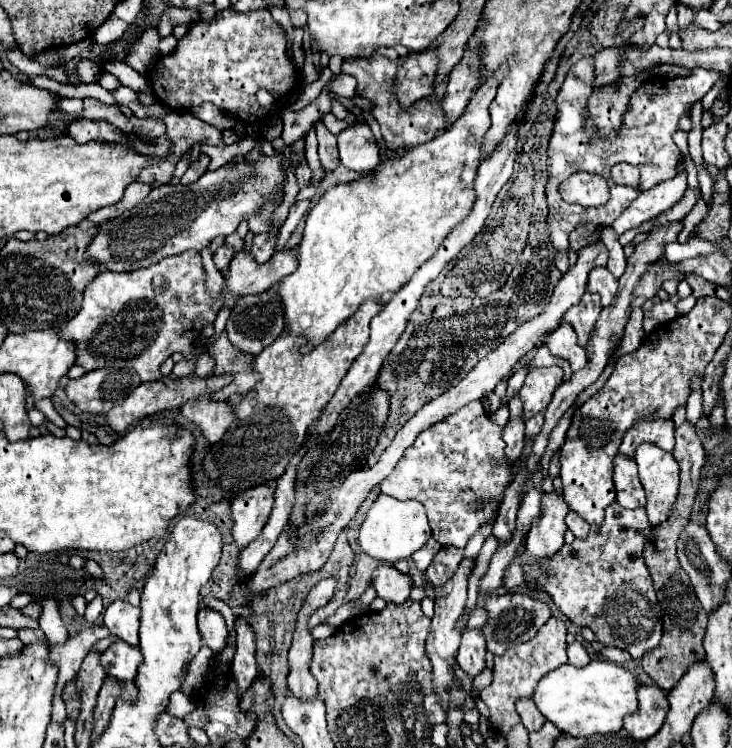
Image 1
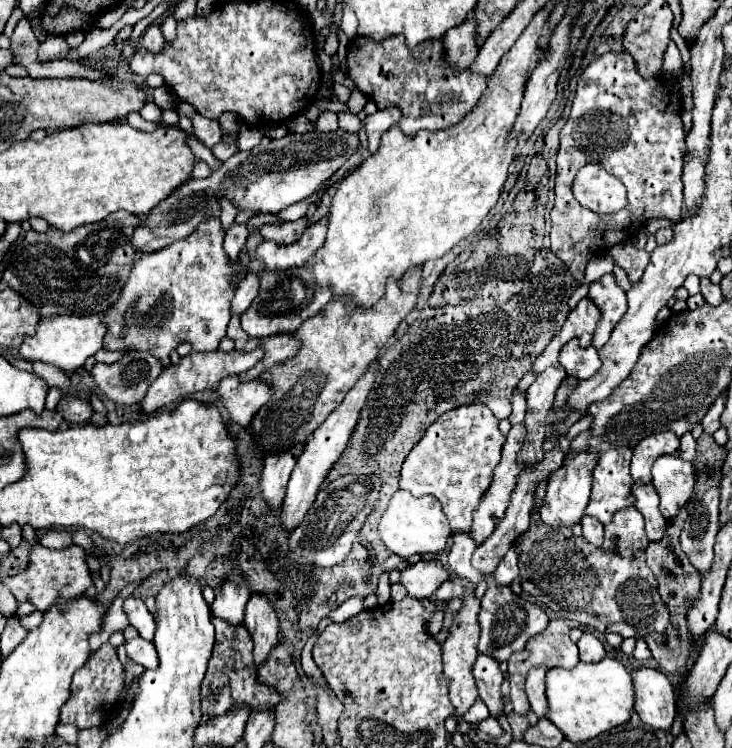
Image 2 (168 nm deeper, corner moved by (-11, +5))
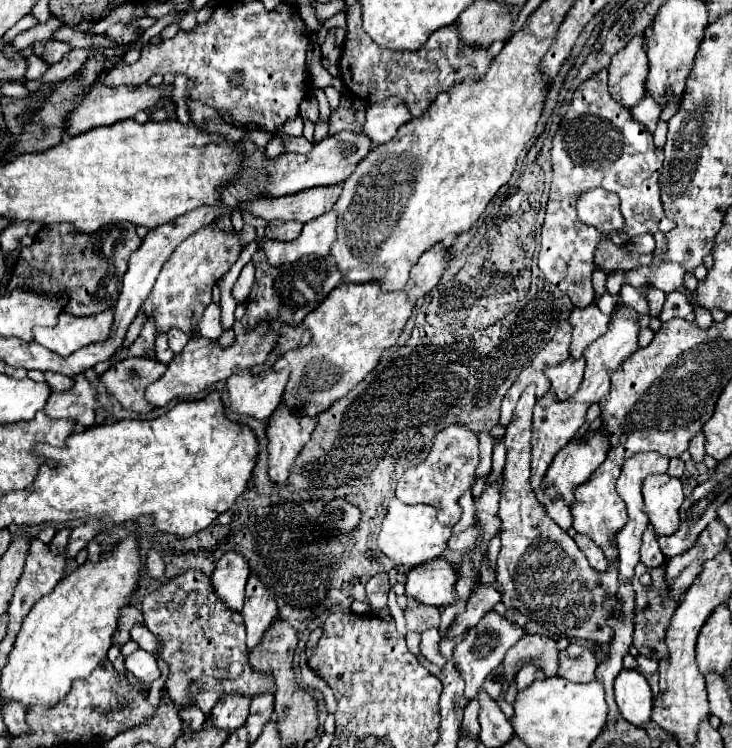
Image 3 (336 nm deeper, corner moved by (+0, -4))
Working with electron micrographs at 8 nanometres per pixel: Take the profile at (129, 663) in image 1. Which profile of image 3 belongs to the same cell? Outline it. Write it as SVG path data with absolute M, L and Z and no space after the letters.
M138 649L130 657L126 657L126 669L144 683L152 683L160 677L160 667L156 663L156 657L142 649Z

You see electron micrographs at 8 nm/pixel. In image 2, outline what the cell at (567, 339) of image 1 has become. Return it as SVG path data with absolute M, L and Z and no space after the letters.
M575 338L563 346L559 362L567 370L567 374L571 374L579 380L591 378L601 366L597 350L595 348L581 348L579 342L575 342Z

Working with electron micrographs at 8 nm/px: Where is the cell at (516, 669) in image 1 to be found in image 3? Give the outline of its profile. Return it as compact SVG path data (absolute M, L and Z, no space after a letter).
M524 635L504 657L504 673L508 681L514 679L520 661L528 657L532 657L534 659L532 665L540 667L548 677L556 675L556 667L558 667L556 643L544 635Z

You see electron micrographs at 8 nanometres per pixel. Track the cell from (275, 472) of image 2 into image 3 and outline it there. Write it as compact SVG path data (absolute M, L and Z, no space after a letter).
M278 407L268 423L268 463L270 477L278 485L286 485L288 471L300 453L300 449L310 439L318 419L300 415L300 411L288 411L288 407Z

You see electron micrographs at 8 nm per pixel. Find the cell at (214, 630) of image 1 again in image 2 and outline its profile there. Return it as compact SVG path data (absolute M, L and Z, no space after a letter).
M239 570L229 574L231 580L225 580L219 588L215 588L215 602L211 604L211 612L217 618L223 618L225 622L231 622L233 626L243 622L243 610L249 600L249 588L243 582Z

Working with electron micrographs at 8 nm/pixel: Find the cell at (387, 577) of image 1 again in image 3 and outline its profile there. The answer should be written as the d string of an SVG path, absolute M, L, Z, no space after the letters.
M442 557L412 567L406 577L406 595L434 607L456 603L456 567Z

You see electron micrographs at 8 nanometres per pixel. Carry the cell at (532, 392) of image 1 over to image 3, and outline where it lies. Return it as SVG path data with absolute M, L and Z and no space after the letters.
M528 385L520 395L512 423L506 427L504 435L506 467L502 473L498 511L502 521L502 549L496 563L496 581L500 583L502 603L528 617L528 633L608 643L612 639L612 629L606 621L614 611L620 613L620 601L614 595L604 595L602 573L588 565L588 559L576 547L574 539L566 531L560 531L530 489L534 403L534 385Z

